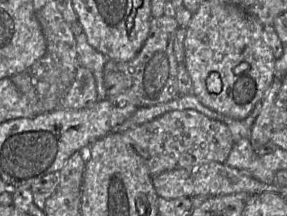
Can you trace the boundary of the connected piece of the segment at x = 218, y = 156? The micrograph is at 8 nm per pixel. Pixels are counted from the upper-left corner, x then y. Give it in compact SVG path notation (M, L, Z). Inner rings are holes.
M192 109L166 112L122 132L122 136L144 159L151 178L165 171L191 169L208 162L225 163L235 143L226 124Z

